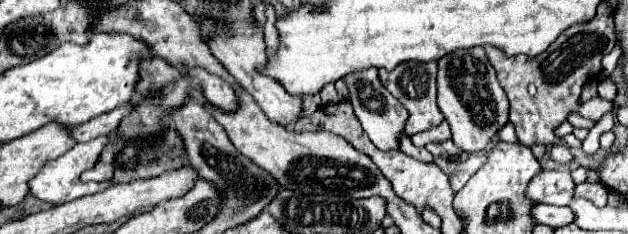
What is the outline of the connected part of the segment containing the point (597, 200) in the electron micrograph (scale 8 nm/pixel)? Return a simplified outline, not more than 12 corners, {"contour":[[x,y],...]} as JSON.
{"contour":[[580,183],[574,197],[589,198],[594,205],[607,205],[608,190],[604,185]]}

